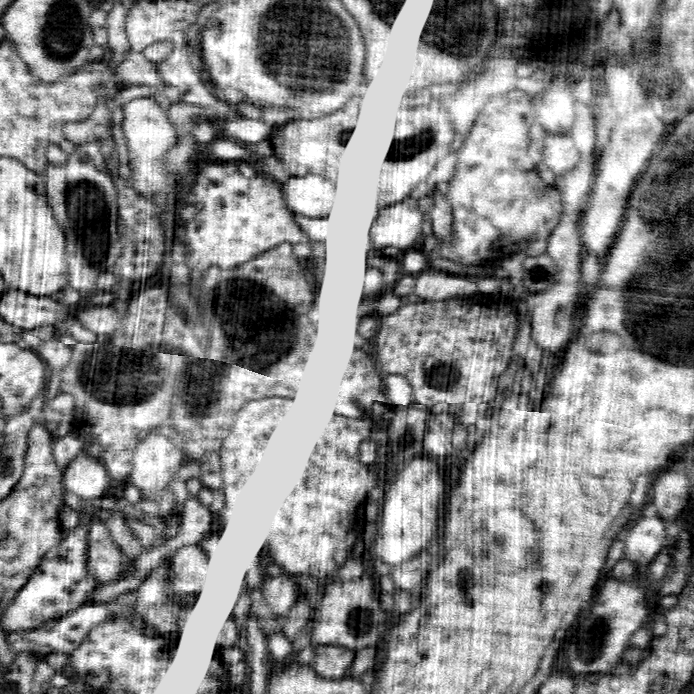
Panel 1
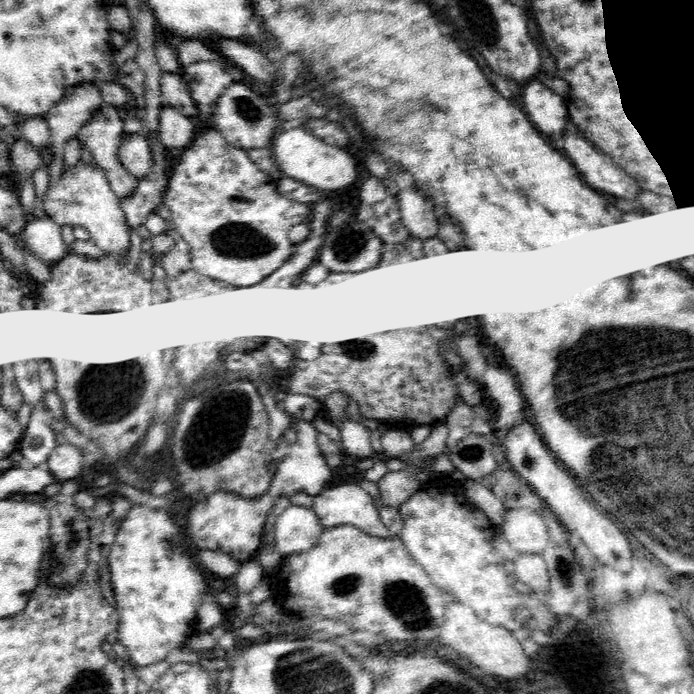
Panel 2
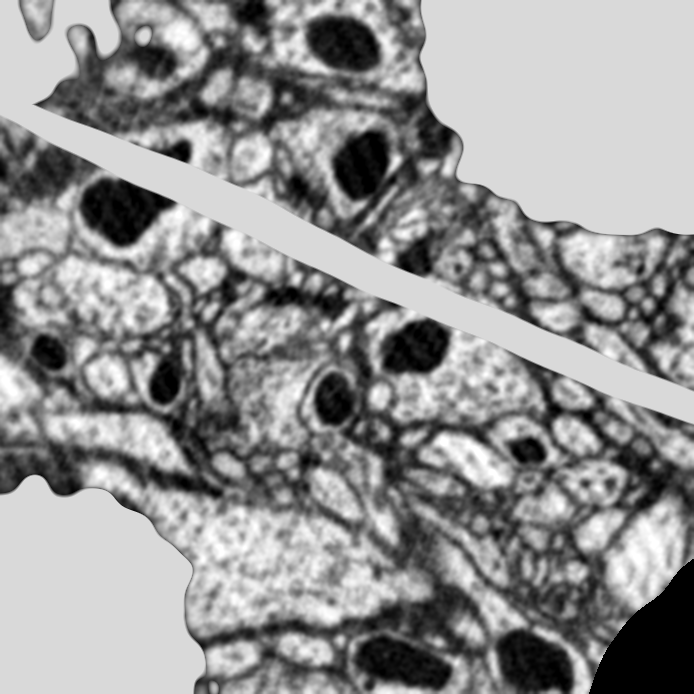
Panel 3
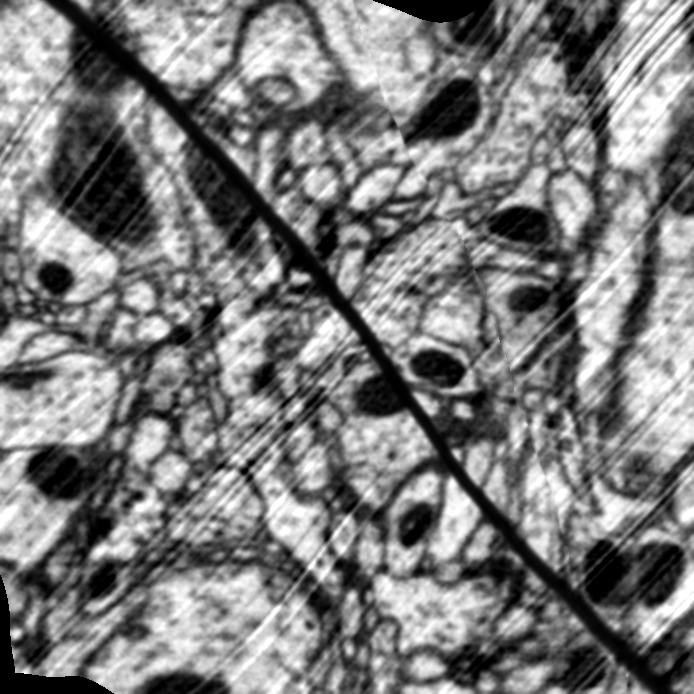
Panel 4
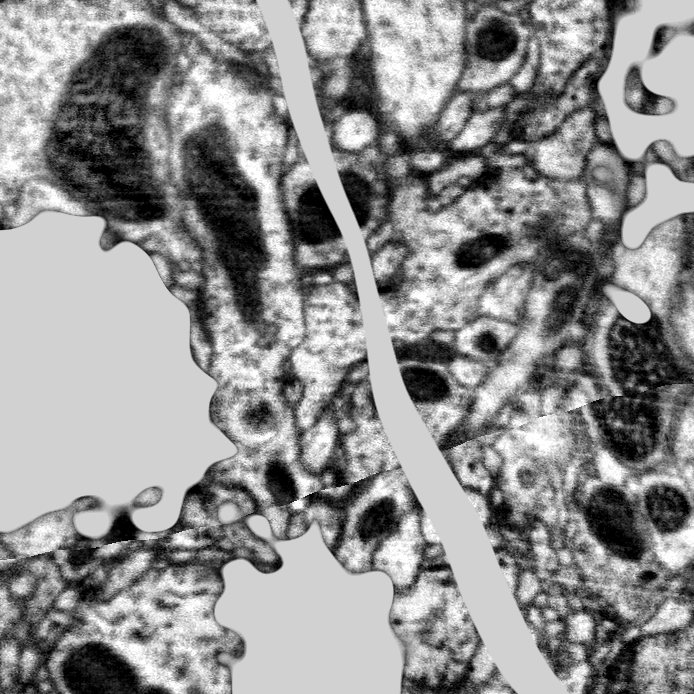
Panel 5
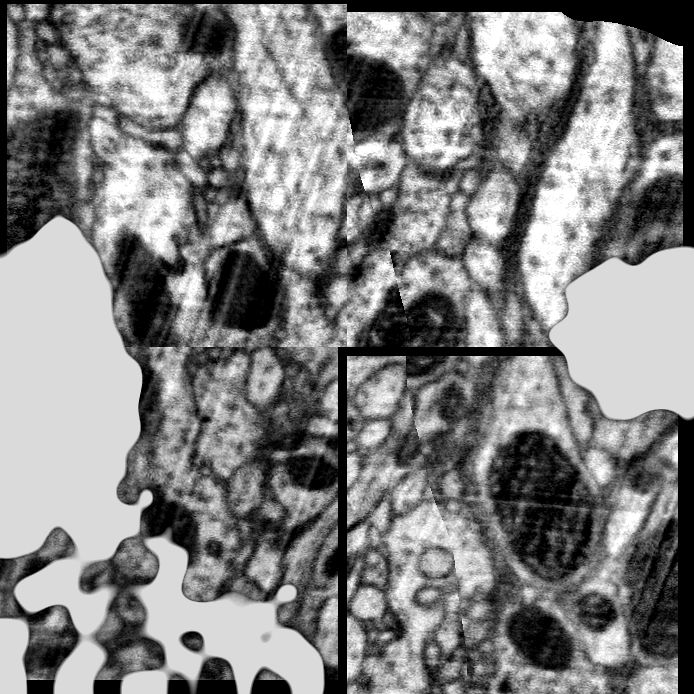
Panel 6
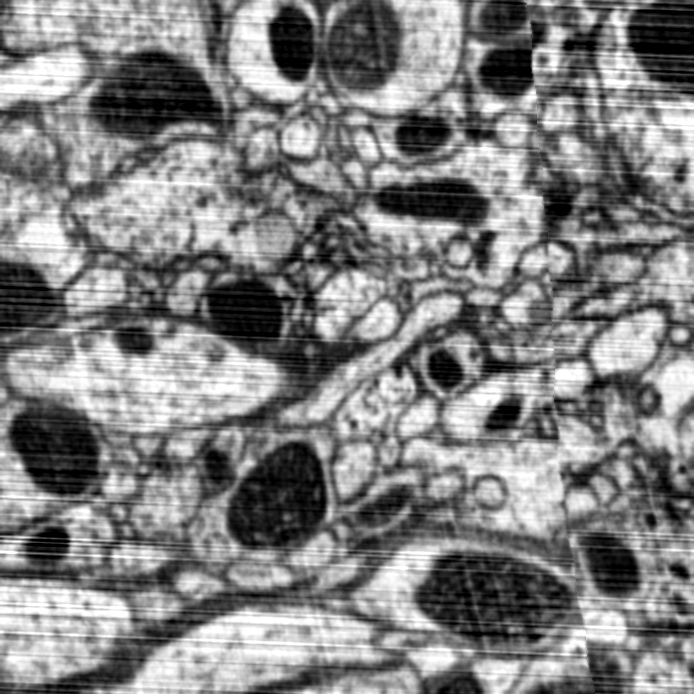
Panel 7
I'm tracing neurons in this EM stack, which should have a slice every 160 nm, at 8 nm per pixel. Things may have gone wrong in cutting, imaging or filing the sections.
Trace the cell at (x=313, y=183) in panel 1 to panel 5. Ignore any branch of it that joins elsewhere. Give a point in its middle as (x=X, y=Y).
(x=353, y=131)

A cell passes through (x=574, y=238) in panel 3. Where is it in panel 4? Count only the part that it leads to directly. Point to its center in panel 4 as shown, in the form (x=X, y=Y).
(x=221, y=506)

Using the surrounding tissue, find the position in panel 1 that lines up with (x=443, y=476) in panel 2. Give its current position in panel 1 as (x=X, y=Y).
(x=507, y=249)

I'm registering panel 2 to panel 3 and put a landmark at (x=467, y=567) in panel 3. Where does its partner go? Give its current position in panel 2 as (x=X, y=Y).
(x=385, y=60)

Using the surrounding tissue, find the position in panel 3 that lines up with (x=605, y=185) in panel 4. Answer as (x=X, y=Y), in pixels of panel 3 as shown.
(x=93, y=417)

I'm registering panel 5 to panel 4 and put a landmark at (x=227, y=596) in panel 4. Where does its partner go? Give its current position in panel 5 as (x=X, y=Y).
(x=168, y=594)

